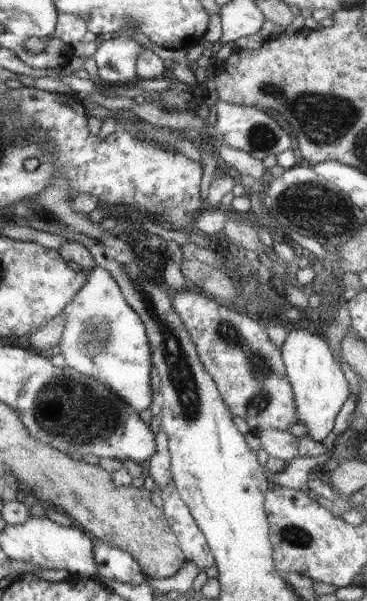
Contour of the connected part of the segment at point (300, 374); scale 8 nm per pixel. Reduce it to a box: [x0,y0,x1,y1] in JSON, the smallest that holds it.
[281,325,351,442]

